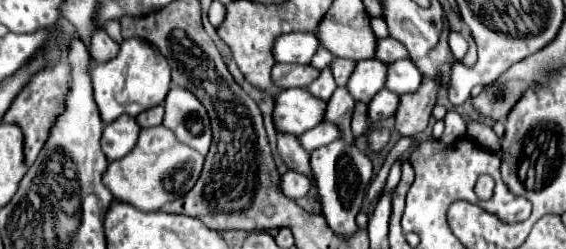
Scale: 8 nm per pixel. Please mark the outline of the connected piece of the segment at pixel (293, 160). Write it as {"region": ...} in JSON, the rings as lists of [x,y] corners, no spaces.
{"region":[[[277,133],[277,151],[279,151],[283,163],[285,163],[291,171],[309,175],[309,177],[313,179],[311,163],[309,163],[309,153],[303,151],[303,147],[301,147],[299,141],[297,141],[297,137]]]}

